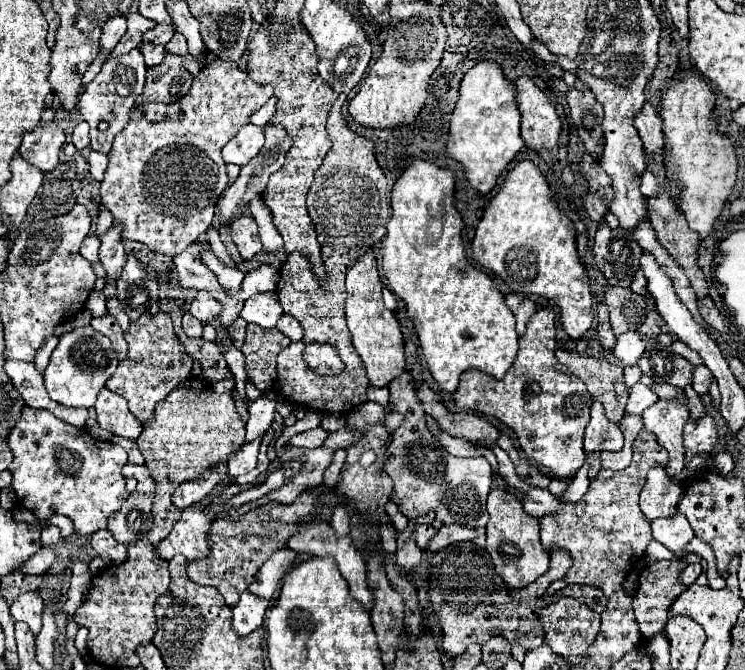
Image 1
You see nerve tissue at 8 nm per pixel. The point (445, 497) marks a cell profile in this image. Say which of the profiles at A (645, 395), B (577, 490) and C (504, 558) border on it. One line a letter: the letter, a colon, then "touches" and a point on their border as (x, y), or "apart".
A: apart
B: apart
C: touches (486, 507)

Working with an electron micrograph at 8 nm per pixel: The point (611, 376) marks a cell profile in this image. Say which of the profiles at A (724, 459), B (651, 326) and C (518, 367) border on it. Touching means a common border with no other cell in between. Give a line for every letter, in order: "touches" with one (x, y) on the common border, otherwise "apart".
A: apart
B: apart
C: touches (584, 384)

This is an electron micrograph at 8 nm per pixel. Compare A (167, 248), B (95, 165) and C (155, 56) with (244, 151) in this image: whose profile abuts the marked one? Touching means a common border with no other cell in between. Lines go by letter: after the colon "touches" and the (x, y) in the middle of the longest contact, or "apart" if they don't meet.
A: touches (230, 139)
B: apart
C: apart

